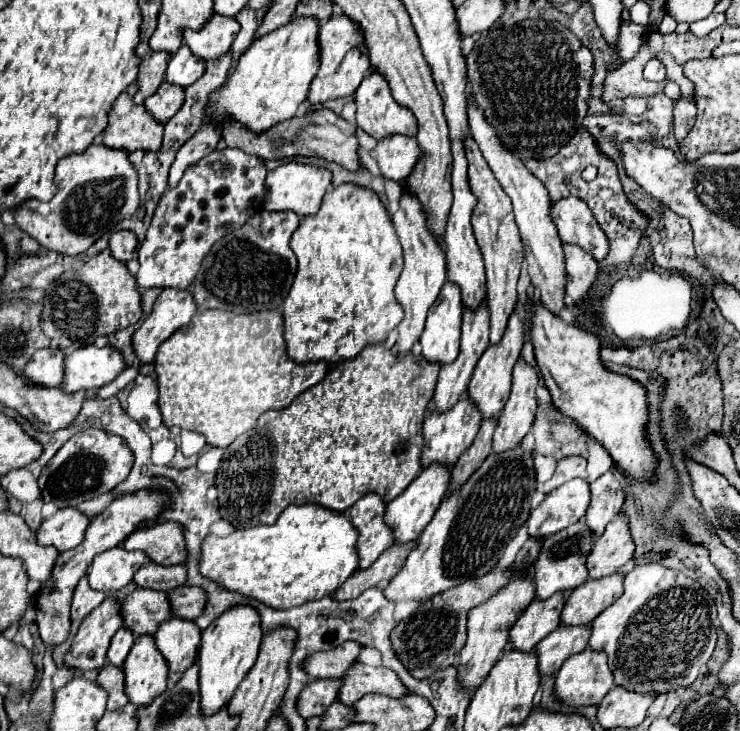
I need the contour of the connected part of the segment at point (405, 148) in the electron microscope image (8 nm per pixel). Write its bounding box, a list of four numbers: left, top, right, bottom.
[370,135,420,181]

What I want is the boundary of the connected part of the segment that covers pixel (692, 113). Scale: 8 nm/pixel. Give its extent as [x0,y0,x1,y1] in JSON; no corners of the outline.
[674,99,696,141]

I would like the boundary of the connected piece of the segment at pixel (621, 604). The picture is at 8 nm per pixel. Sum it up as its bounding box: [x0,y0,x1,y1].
[588,563,716,693]

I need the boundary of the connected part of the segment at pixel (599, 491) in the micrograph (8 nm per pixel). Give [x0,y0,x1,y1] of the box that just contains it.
[586,469,626,535]

